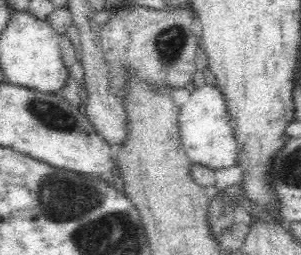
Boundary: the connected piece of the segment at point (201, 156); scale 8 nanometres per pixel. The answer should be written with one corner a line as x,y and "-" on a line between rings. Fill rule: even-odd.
203,83
201,87
195,87
190,93
189,99
180,107
178,124
180,129
180,141
187,157
192,164
201,164
209,169
223,169
235,166
237,145
235,135
233,135
229,117
227,115
227,106
223,99
223,94
218,87

